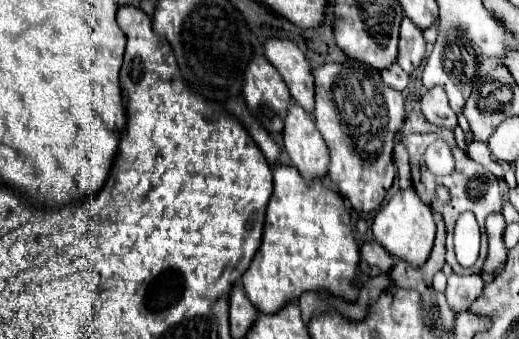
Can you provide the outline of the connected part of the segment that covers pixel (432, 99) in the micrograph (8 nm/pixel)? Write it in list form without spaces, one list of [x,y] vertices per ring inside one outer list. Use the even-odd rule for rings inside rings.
[[[430,88],[420,100],[420,108],[422,108],[422,114],[426,116],[426,120],[436,124],[438,128],[454,130],[458,126],[456,114],[448,104],[448,96],[446,96],[444,88]]]

